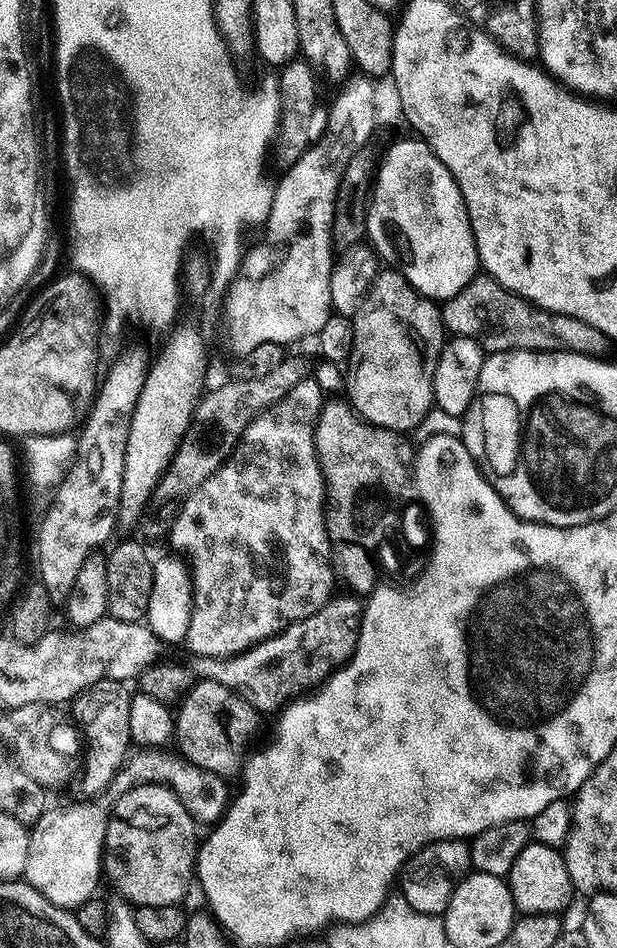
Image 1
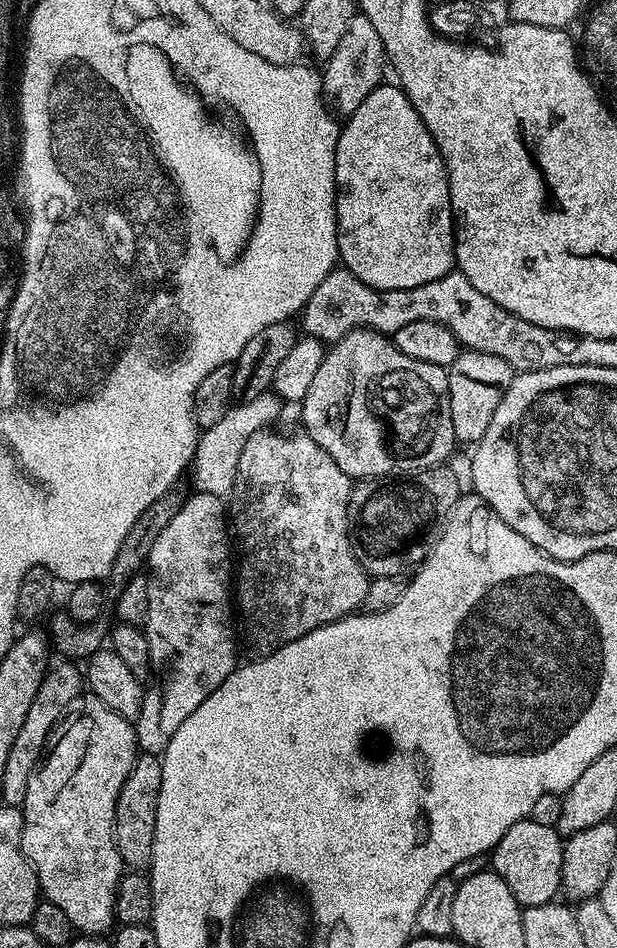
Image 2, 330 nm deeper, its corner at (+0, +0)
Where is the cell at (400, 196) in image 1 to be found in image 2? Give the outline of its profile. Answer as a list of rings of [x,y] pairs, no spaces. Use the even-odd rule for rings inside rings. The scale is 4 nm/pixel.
[[[381,83],[362,101],[362,106],[354,110],[343,121],[340,136],[336,139],[336,250],[338,260],[349,272],[354,273],[366,286],[386,290],[406,290],[414,286],[426,286],[426,282],[434,282],[447,272],[453,271],[456,263],[456,233],[452,214],[452,199],[448,189],[448,171],[444,169],[444,159],[430,134],[426,130],[426,122],[414,110],[410,98],[395,83]]]

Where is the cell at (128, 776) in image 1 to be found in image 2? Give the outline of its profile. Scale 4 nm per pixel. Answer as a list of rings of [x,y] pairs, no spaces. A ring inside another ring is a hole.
[[[193,491],[189,500],[185,499],[181,503],[178,514],[174,514],[174,518],[170,518],[170,522],[166,522],[166,526],[158,534],[158,538],[154,542],[154,546],[148,551],[146,561],[146,575],[148,577],[148,585],[150,586],[150,610],[148,618],[144,621],[142,627],[144,629],[144,637],[148,640],[148,658],[150,668],[153,673],[160,672],[160,684],[156,684],[153,688],[149,687],[144,694],[144,705],[140,711],[140,715],[134,721],[136,729],[136,743],[139,751],[144,754],[163,754],[166,746],[170,742],[170,738],[174,738],[174,730],[178,730],[178,726],[182,726],[182,722],[188,716],[191,709],[202,706],[202,702],[206,702],[206,698],[210,698],[210,694],[214,694],[214,690],[218,690],[218,686],[222,686],[222,682],[227,676],[233,672],[238,666],[236,660],[236,640],[232,637],[232,628],[228,623],[234,620],[234,600],[230,595],[230,572],[228,576],[228,544],[230,548],[230,524],[226,519],[226,504],[221,497],[214,494],[206,494],[205,492]]]

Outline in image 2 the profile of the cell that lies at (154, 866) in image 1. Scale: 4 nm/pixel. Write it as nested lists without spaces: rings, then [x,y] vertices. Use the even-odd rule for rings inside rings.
[[[156,754],[137,755],[134,766],[130,774],[126,774],[126,782],[122,782],[122,790],[118,794],[116,824],[112,827],[112,833],[116,835],[116,849],[121,860],[132,870],[147,869],[152,863],[158,794],[162,790],[160,762],[161,757]]]

